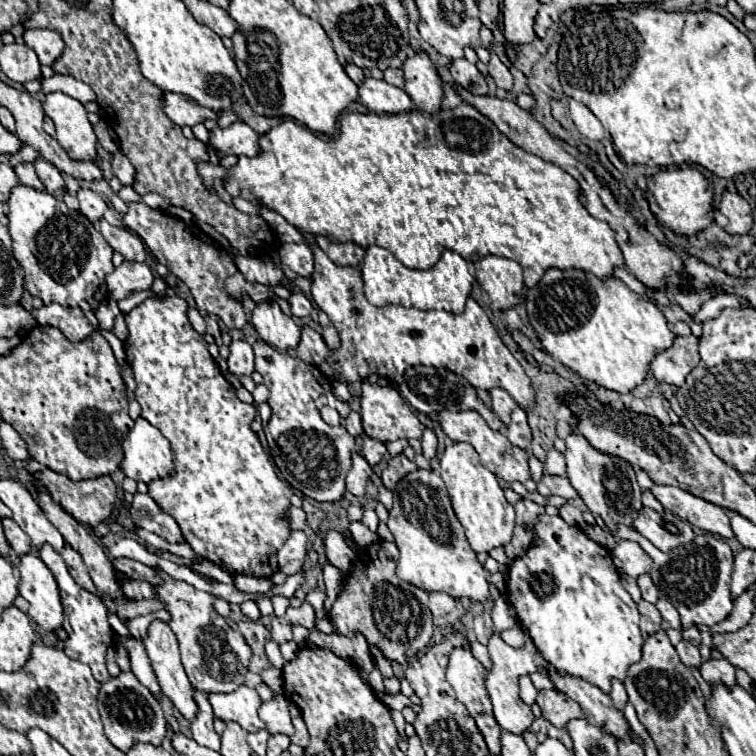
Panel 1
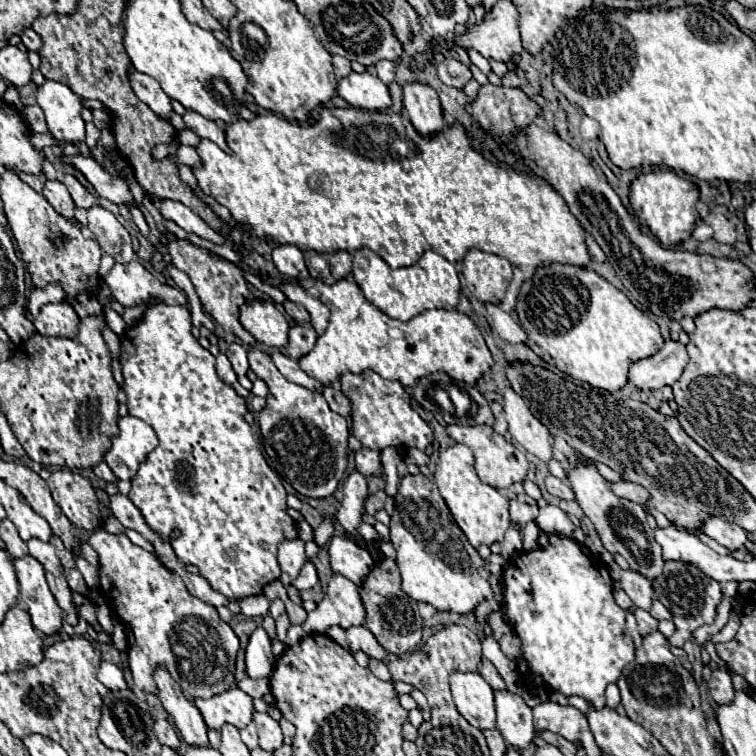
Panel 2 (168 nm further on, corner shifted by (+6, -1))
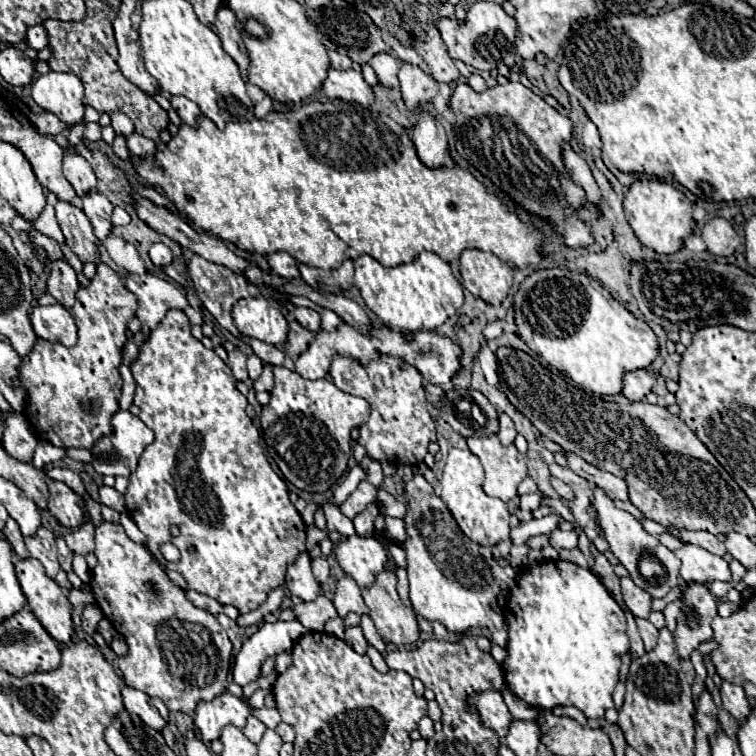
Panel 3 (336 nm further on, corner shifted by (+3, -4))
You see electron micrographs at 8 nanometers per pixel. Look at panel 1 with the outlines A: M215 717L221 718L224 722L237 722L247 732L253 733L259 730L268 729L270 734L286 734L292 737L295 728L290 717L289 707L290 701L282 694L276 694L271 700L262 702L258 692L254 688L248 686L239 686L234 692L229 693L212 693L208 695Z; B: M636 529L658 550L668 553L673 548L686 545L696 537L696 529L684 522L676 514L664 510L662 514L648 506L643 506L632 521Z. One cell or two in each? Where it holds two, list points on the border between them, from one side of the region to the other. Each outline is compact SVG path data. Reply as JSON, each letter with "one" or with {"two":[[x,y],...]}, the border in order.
{"A":{"two":[[262,702],[257,709],[257,716],[266,728]]},"B":"one"}

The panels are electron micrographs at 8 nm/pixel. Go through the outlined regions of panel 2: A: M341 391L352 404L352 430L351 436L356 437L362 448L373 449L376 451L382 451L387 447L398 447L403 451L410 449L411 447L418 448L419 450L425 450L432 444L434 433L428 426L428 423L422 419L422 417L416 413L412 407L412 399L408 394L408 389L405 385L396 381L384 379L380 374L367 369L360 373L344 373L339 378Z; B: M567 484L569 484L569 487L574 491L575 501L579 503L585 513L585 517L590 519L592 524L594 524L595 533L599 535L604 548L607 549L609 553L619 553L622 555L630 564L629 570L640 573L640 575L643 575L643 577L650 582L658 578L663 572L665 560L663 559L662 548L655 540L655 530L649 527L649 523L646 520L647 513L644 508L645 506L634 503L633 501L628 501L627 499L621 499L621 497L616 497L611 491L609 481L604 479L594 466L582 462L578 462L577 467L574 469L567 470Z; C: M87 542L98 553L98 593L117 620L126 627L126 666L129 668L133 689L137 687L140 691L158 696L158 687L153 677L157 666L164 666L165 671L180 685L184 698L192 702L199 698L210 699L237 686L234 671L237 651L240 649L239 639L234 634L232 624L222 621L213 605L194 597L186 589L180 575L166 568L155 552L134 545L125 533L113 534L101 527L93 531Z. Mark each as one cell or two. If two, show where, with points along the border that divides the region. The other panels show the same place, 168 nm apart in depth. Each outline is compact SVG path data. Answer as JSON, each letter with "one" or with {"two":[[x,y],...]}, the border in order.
{"A":"one","B":"one","C":"one"}

